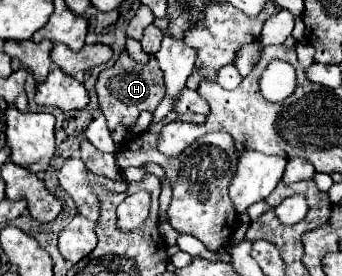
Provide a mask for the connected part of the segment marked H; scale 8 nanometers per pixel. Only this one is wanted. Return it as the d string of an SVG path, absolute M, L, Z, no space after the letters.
M123 52L119 56L119 60L105 68L101 74L99 74L99 80L95 84L97 88L97 94L99 94L99 106L101 106L101 112L105 114L107 118L107 126L111 130L115 130L119 124L123 124L125 128L131 128L137 120L137 116L143 112L143 110L149 110L153 112L157 108L157 104L163 100L165 96L165 86L163 86L163 72L159 70L159 64L155 60L155 56L151 56L149 64L145 66L139 66L131 60L131 56L127 52Z

